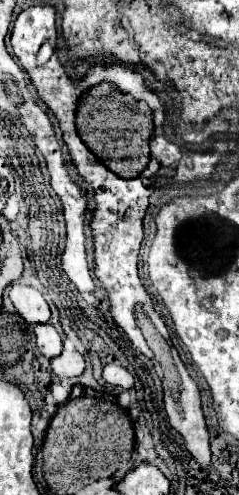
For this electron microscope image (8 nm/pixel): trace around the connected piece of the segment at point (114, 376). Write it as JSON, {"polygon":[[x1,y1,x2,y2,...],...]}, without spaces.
{"polygon":[[106,365,102,377,110,385,118,385,118,387,124,387,124,389,130,389,134,385,134,377,130,375,130,371,126,367,120,367,120,365]]}

